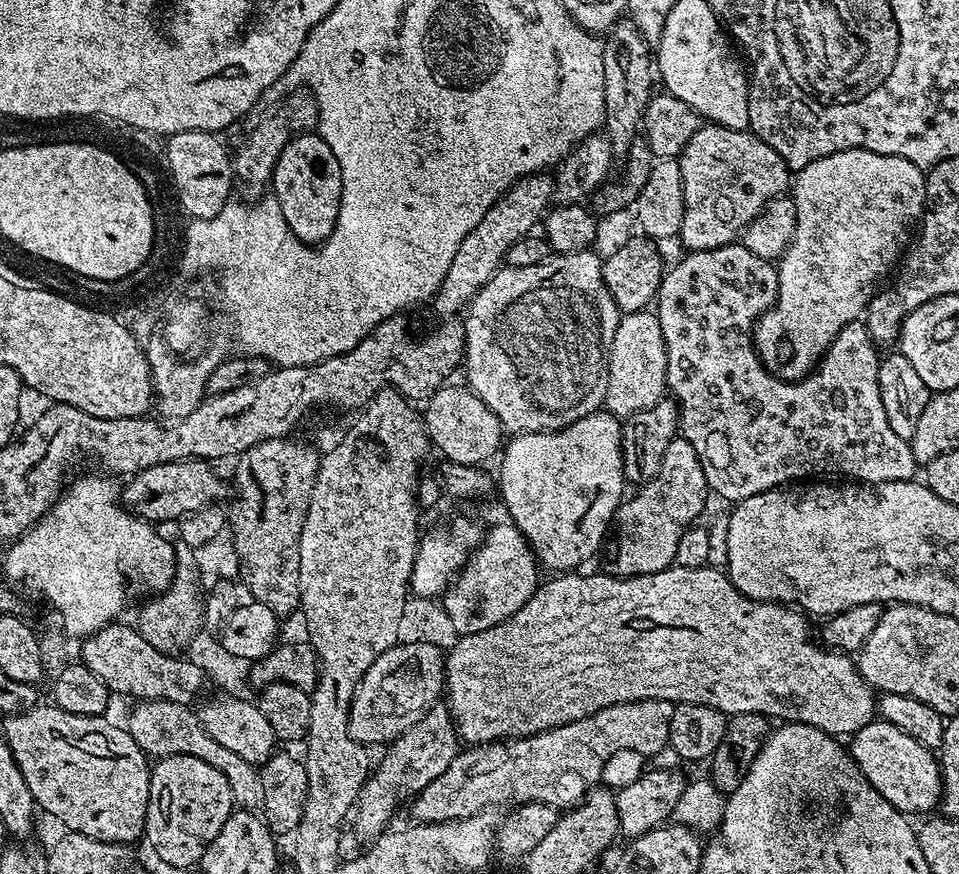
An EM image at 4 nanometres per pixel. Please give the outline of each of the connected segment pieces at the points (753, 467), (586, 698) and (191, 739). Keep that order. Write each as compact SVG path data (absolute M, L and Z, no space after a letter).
M733 242L726 246L718 246L710 250L698 250L688 252L665 271L660 279L660 288L654 297L654 311L662 326L662 338L666 342L666 385L667 391L674 397L680 410L680 432L683 439L689 440L698 454L698 462L702 462L702 470L706 474L706 482L713 493L716 492L724 500L739 502L750 498L754 494L762 494L771 488L791 485L793 482L803 481L805 478L851 478L856 482L881 484L882 482L894 482L898 480L910 480L917 475L918 465L912 454L909 441L898 438L894 434L890 421L886 418L886 410L882 407L882 394L878 390L878 370L882 359L877 345L873 344L868 325L864 322L847 324L844 329L832 340L818 367L809 372L803 380L787 381L773 376L764 369L764 363L756 355L752 343L751 333L755 323L760 319L763 312L772 307L776 302L778 290L778 274L776 264L770 260L758 258L750 250L746 250L743 242Z
M673 566L661 572L641 576L613 576L604 570L592 572L589 576L579 576L580 574L579 571L572 570L567 574L553 575L551 577L553 580L548 580L545 584L543 581L537 587L536 593L524 603L522 610L518 610L508 620L503 620L501 624L490 630L461 636L455 641L457 644L453 646L452 653L449 651L446 656L444 678L446 696L449 696L447 699L454 709L454 723L458 736L465 745L479 746L504 742L509 738L537 736L539 732L592 716L603 708L609 708L615 704L632 704L635 700L670 700L681 704L709 704L714 710L723 712L728 718L747 712L769 718L781 716L779 718L781 721L809 724L837 738L851 737L852 733L869 724L877 715L877 693L864 680L851 655L821 646L819 643L816 645L808 637L809 617L801 609L775 600L756 600L755 597L740 592L733 586L727 571L711 566L703 568Z
M141 699L133 703L132 713L128 716L126 727L128 732L138 742L138 746L149 757L159 758L162 756L193 756L202 758L214 770L218 770L230 782L233 801L241 809L256 810L261 807L261 782L257 767L246 758L238 758L238 754L226 750L219 742L214 742L210 734L202 726L195 711L187 704L175 704L173 701L163 699Z

